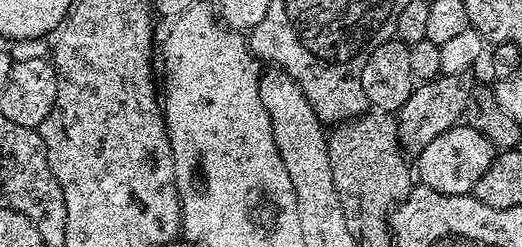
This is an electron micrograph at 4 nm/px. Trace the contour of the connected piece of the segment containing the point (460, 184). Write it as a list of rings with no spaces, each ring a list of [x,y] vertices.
[[[459,123],[444,131],[444,135],[436,135],[432,143],[425,145],[416,154],[416,177],[432,191],[440,191],[444,195],[466,195],[476,187],[480,175],[488,171],[495,156],[496,150],[492,142],[484,139],[484,135],[480,135],[480,131],[468,123]]]

